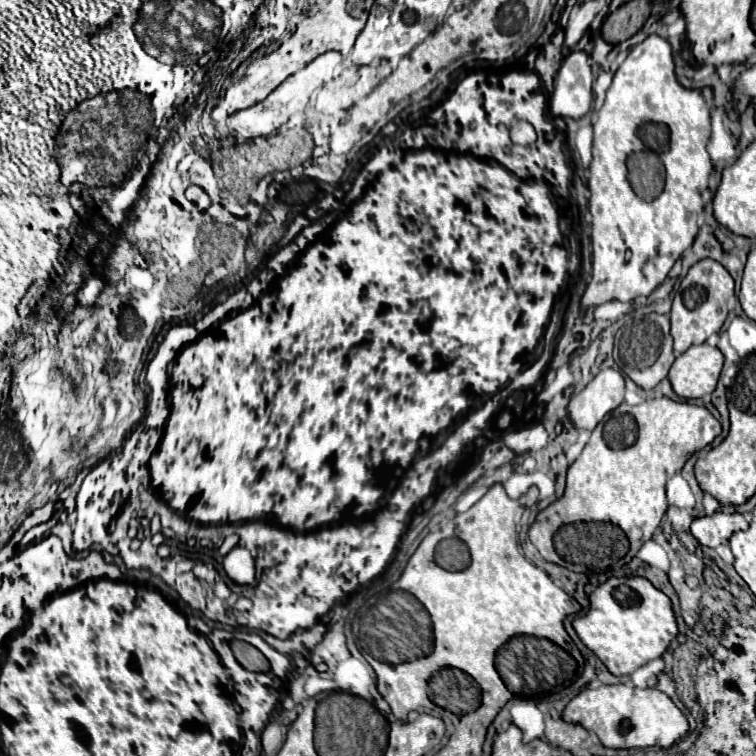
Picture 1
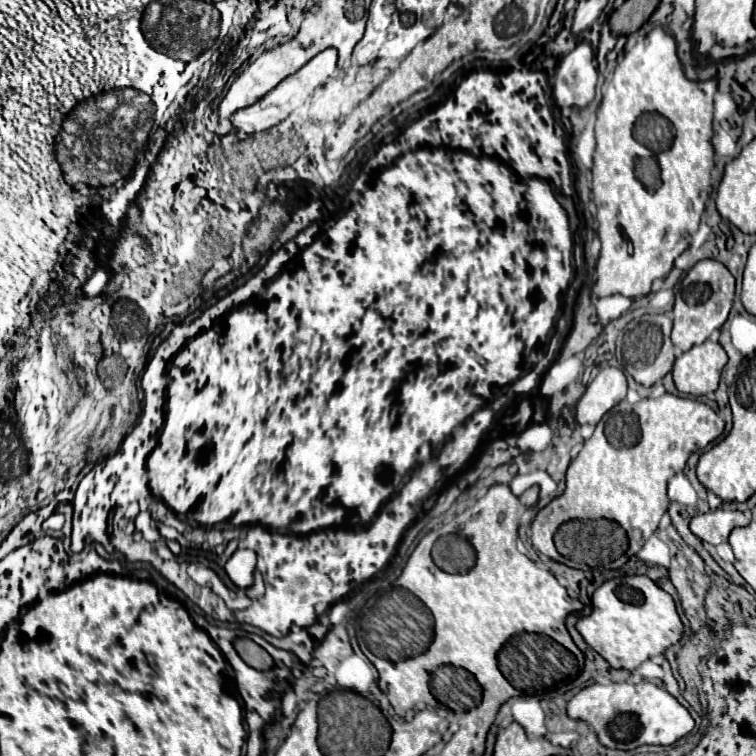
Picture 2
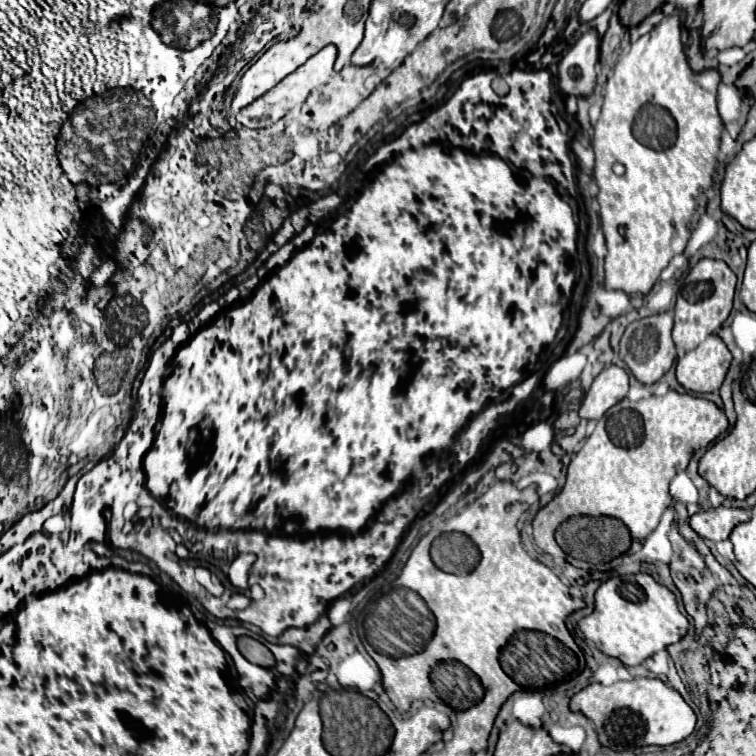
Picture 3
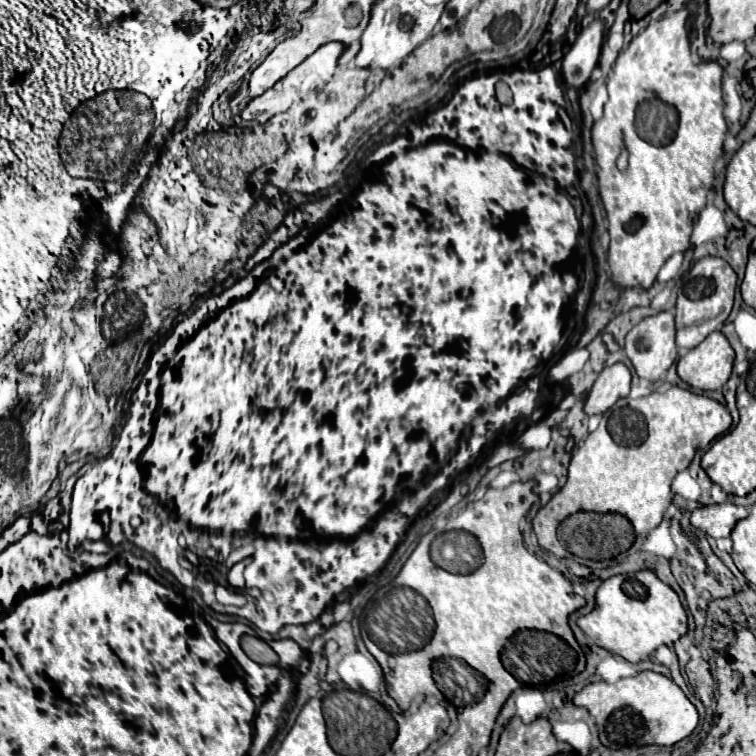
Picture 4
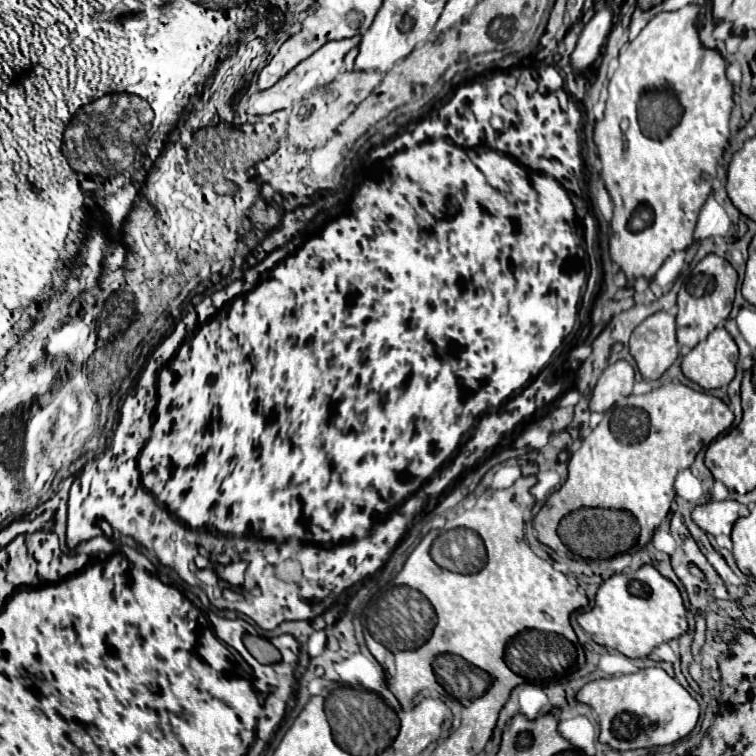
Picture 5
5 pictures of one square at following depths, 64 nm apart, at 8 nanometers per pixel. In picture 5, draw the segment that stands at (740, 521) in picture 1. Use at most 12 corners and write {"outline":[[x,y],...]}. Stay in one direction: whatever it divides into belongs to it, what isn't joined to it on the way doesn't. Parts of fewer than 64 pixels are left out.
{"outline":[[736,500],[706,502],[692,520],[712,536],[730,534],[748,516]]}

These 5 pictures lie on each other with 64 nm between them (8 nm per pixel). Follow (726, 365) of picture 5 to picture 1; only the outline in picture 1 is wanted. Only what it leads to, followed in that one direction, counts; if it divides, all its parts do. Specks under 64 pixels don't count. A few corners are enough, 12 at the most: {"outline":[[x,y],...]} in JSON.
{"outline":[[690,346],[668,374],[678,398],[712,394],[724,356]]}

